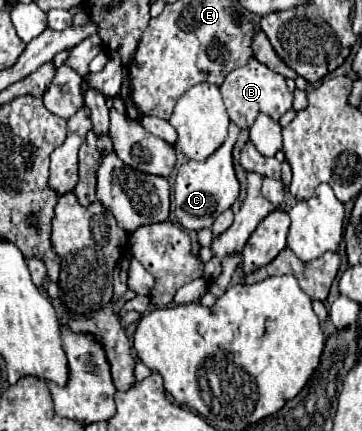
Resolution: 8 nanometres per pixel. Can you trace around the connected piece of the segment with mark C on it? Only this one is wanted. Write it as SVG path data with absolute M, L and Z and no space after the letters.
M229 125L229 137L227 141L203 163L201 161L185 161L179 171L173 185L173 199L175 199L175 217L187 231L199 231L205 227L211 227L213 221L229 209L239 199L239 181L235 177L233 169L233 145L239 137L237 125Z

